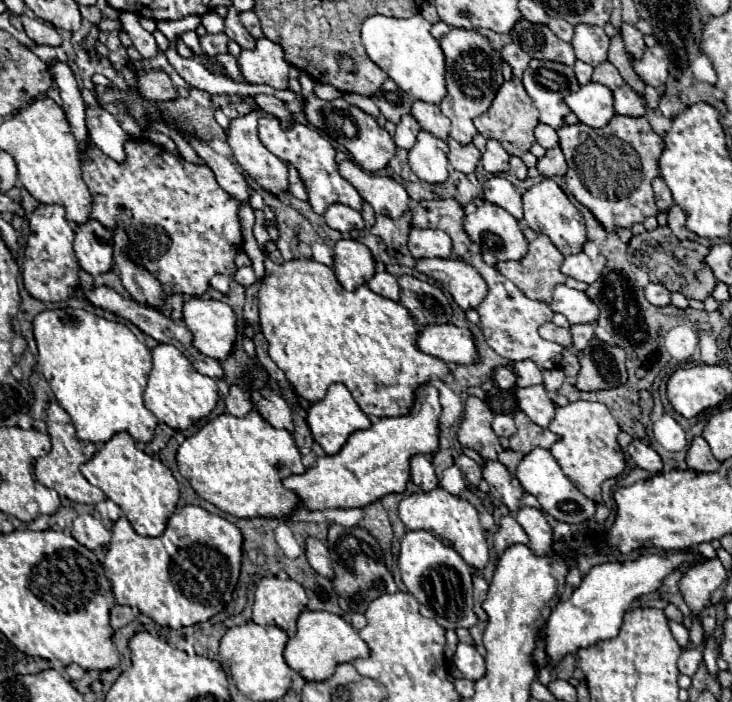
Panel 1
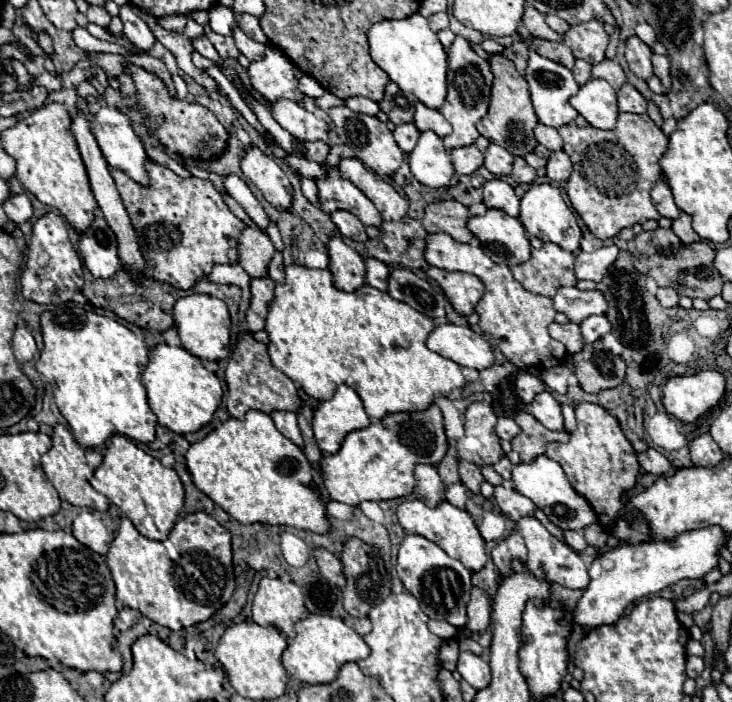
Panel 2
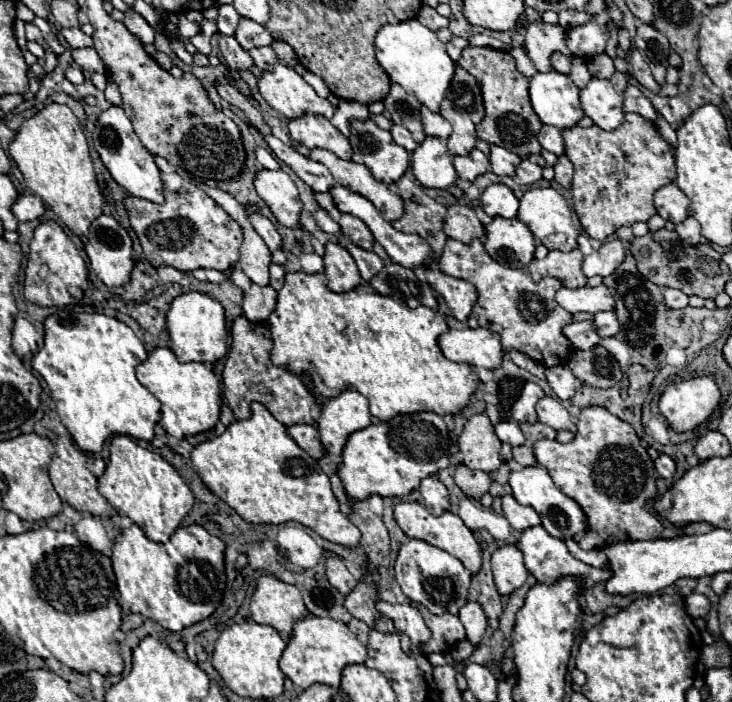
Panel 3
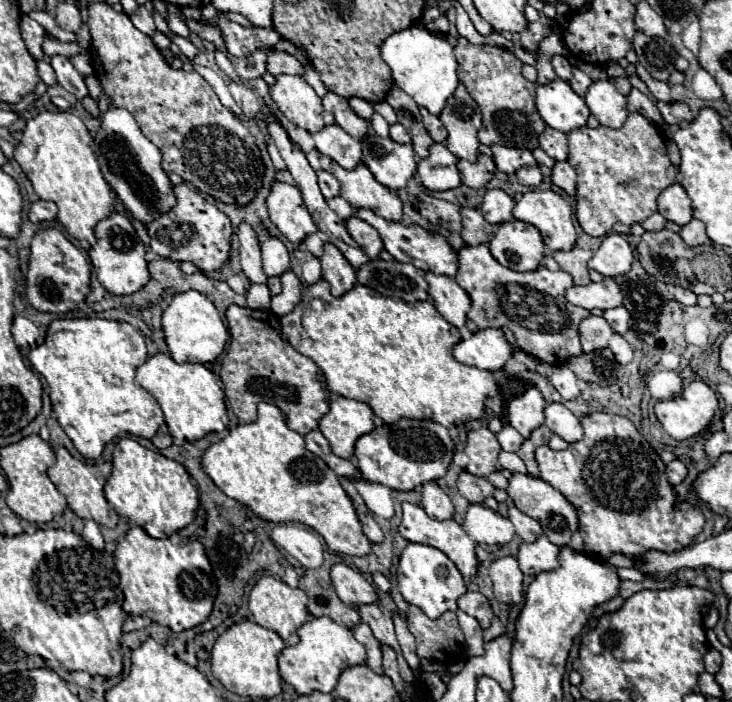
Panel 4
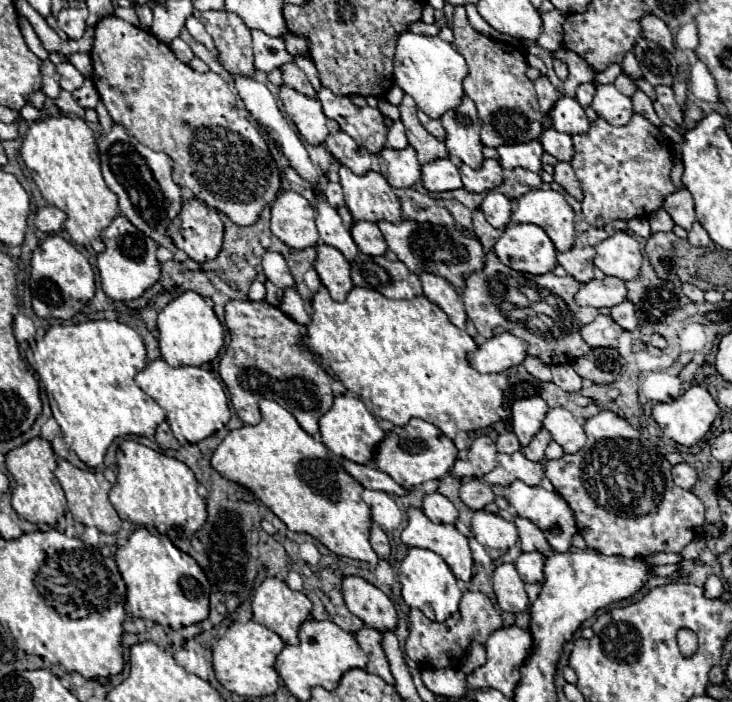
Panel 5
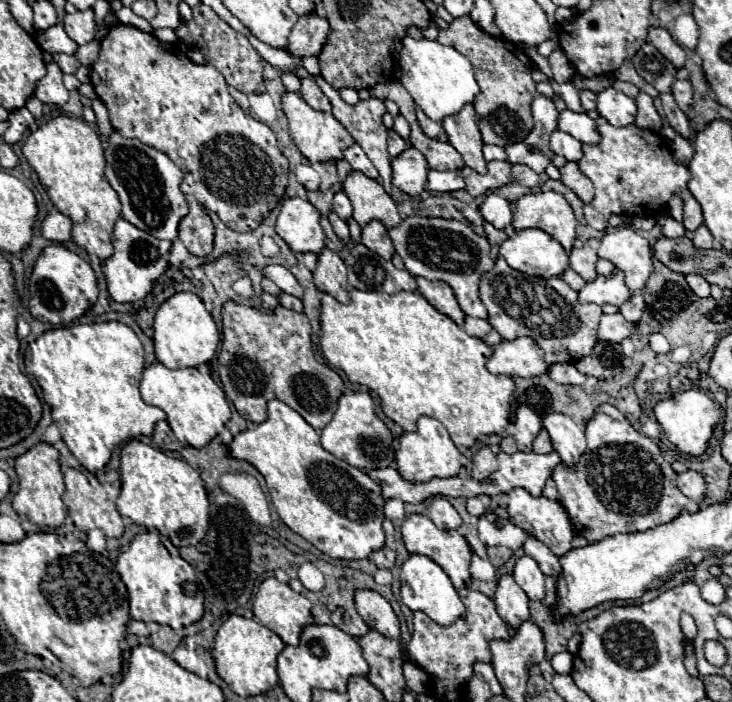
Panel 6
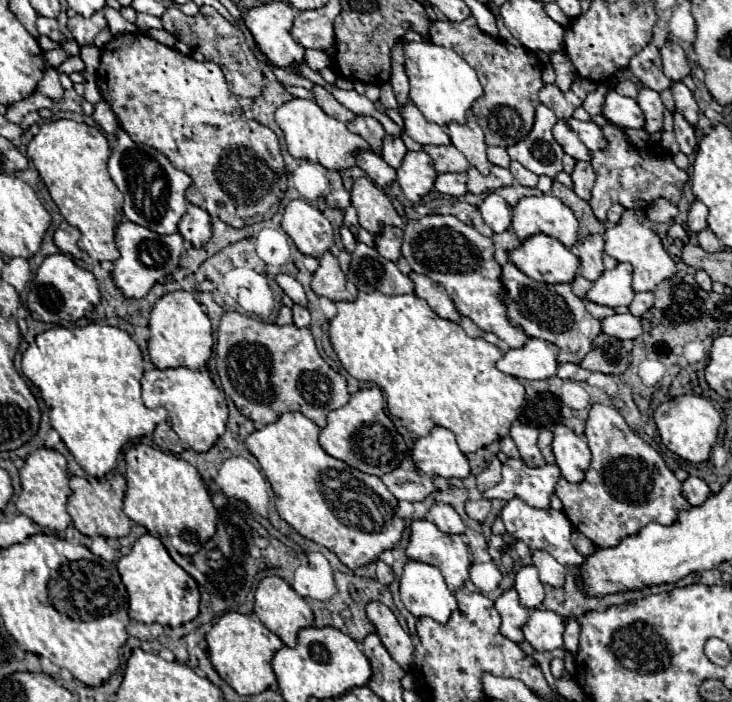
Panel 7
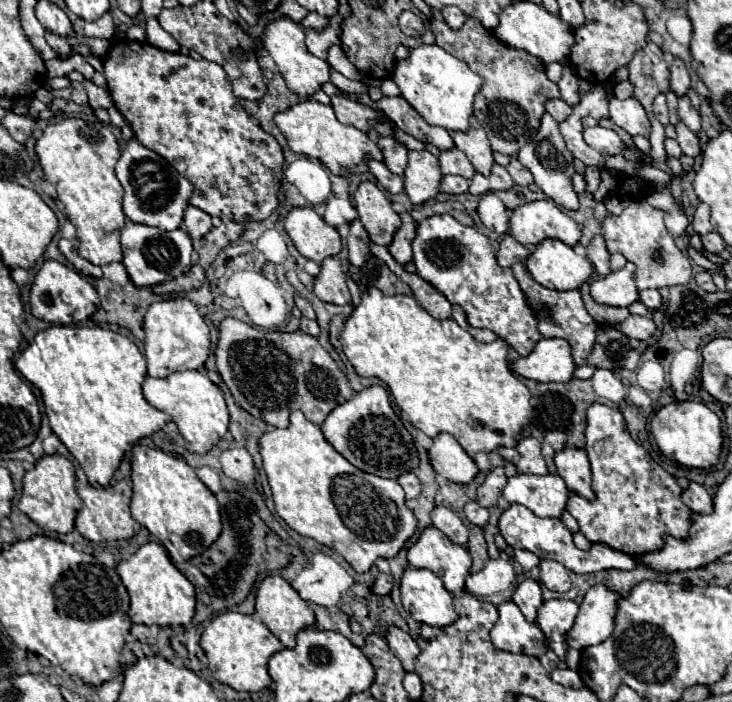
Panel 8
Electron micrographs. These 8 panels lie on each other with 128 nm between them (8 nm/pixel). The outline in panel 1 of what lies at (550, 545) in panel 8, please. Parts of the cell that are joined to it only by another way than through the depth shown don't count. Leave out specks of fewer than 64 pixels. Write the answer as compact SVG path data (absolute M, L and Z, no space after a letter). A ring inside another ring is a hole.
M534 448L530 454L526 454L522 458L522 462L518 464L516 478L520 480L520 484L522 484L522 488L526 492L530 492L530 494L536 496L536 500L542 506L542 510L548 516L556 518L556 520L562 520L562 522L568 522L568 524L580 524L580 522L586 522L588 518L594 516L596 502L578 492L578 488L572 484L572 480L558 466L558 462L550 454L550 450Z

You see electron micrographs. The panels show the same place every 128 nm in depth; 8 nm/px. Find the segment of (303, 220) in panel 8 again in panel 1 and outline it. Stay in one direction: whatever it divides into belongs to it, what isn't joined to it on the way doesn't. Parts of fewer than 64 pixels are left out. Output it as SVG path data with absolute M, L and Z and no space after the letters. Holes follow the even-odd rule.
M262 109L250 112L242 118L232 118L230 128L228 128L228 144L230 144L232 154L234 154L236 162L240 164L240 168L252 180L256 180L264 190L278 194L278 192L284 192L288 188L288 168L278 156L274 156L272 152L268 152L268 148L264 148L264 144L260 144L260 138L258 138L258 118L260 117L274 118L273 115Z

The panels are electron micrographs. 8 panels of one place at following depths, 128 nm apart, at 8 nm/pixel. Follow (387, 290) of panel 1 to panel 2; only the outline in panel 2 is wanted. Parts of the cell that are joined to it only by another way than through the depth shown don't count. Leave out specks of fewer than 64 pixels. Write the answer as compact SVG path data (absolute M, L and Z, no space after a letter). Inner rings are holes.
M366 258L366 282L372 288L386 292L388 290L388 276L390 276L390 270L384 262L374 260L374 258Z

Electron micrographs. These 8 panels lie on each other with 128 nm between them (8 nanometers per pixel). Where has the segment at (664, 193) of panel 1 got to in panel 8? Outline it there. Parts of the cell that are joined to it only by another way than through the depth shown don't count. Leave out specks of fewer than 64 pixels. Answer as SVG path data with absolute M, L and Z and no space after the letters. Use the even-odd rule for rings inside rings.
M704 202L698 204L698 208L696 208L696 212L694 212L694 218L692 218L692 226L694 226L694 232L700 234L700 236L712 232L712 224L710 224L710 208L708 208Z

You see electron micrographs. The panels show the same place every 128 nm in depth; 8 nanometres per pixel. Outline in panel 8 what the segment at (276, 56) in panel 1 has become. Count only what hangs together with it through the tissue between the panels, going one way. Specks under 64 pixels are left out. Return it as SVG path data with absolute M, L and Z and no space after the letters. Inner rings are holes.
M302 100L294 104L292 108L276 114L276 126L282 130L282 134L288 140L288 146L292 152L318 158L332 174L338 176L350 176L350 174L362 174L368 170L366 160L376 158L382 160L382 152L376 146L376 142L366 136L362 130L340 124L334 116L334 110L330 106L324 106L320 102Z

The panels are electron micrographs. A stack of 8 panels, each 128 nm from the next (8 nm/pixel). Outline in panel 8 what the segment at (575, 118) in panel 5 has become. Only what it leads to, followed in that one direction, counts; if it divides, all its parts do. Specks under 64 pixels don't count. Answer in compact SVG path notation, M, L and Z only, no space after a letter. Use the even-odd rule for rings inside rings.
M602 126L586 128L584 130L584 140L586 140L588 146L598 150L602 156L620 154L620 148L622 148L620 136L614 130L608 130L608 128L602 128Z

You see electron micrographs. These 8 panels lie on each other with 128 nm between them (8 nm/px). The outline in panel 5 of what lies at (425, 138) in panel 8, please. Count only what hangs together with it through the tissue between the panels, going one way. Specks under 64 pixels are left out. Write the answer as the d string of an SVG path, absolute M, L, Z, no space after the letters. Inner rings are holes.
M418 110L418 120L422 122L422 126L436 138L436 140L444 140L444 136L446 136L446 132L444 132L444 128L442 128L442 124L440 124L440 120L434 120L434 118L430 118L430 116L426 116L422 110Z

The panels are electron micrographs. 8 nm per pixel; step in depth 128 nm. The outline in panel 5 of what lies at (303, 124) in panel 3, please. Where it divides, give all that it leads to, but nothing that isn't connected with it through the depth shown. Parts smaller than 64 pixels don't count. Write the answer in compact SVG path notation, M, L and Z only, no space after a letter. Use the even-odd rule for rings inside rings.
M342 130L330 134L324 142L324 148L344 166L348 166L354 174L364 174L372 168L372 154L366 148L360 148L348 134Z

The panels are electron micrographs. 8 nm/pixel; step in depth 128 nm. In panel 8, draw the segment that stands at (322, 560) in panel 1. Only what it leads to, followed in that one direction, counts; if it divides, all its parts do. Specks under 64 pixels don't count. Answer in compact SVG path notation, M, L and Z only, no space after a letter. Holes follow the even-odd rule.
M392 626L392 628L388 628L386 640L388 640L390 652L402 662L402 668L408 670L408 672L412 672L414 670L414 658L420 654L420 648L410 638L410 634L406 634L404 630L400 630L398 626Z

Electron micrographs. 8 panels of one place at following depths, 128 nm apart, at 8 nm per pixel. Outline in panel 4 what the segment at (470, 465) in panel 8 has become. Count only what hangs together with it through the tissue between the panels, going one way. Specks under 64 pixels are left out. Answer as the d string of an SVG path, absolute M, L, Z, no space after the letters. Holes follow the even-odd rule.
M402 418L394 424L384 424L360 436L354 446L354 462L362 480L370 484L382 484L392 490L414 490L424 482L442 478L452 462L452 454L454 442L448 434L448 428L434 420Z

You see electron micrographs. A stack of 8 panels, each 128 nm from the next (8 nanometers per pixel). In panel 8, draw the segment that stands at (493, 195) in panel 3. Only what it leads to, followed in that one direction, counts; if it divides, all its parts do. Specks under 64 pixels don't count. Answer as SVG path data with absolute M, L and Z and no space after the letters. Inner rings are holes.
M490 192L482 196L478 206L478 216L484 222L484 226L492 228L496 234L508 232L508 210L496 194Z

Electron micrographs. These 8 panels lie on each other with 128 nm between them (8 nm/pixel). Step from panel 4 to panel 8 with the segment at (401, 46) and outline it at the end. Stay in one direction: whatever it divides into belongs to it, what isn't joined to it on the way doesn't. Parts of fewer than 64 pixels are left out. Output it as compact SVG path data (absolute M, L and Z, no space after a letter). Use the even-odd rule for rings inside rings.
M418 46L412 48L410 54L396 62L392 80L398 84L402 98L408 100L416 112L434 126L442 126L446 130L468 130L468 118L472 114L472 102L482 86L482 78L474 74L466 62L454 58L440 46Z

